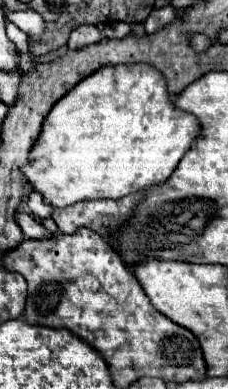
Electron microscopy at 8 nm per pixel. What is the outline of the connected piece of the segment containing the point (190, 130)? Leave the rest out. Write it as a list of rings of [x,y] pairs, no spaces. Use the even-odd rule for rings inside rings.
[[[151,65],[105,67],[79,81],[65,97],[61,97],[61,101],[57,101],[57,105],[53,105],[33,143],[29,163],[21,173],[51,207],[63,209],[89,199],[121,199],[145,187],[165,183],[199,131],[199,121],[193,115],[173,107],[165,79]]]

